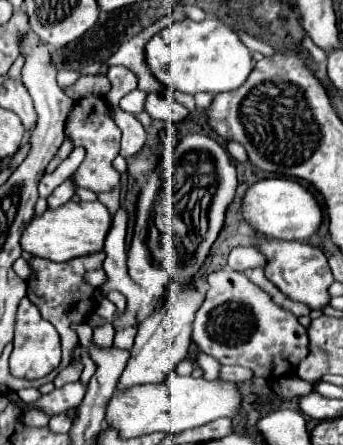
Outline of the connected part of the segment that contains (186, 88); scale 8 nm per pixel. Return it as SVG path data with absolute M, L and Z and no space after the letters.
M185 19L175 21L163 31L155 33L145 45L145 61L149 71L173 91L183 93L223 93L241 87L251 73L251 51L239 41L239 37L223 25L219 19L203 19L199 23Z

